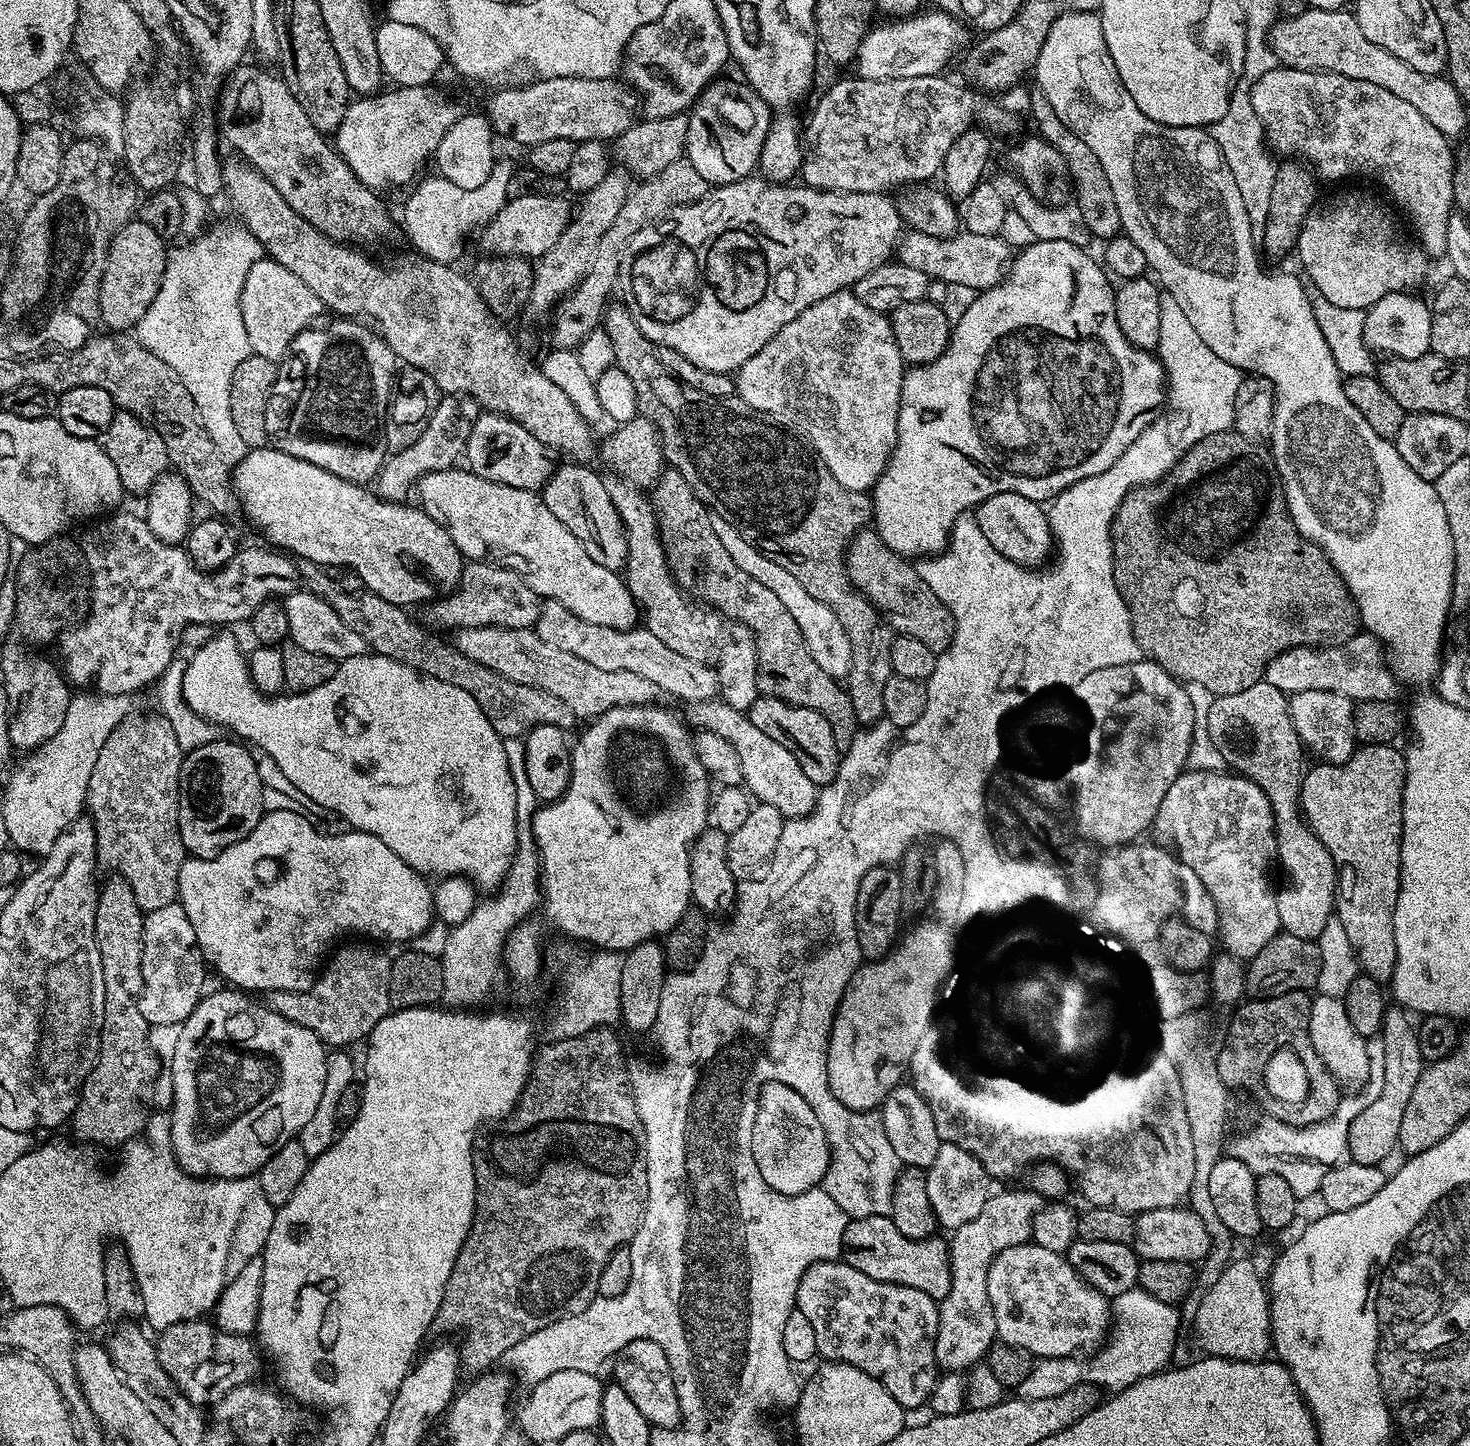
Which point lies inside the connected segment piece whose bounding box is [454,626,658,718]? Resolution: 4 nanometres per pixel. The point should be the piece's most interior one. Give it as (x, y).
(517, 653)

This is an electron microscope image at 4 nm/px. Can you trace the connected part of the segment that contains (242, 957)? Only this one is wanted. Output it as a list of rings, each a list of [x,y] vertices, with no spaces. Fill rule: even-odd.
[[[274,809],[265,811],[258,826],[254,826],[254,830],[250,830],[250,834],[246,834],[246,838],[242,838],[242,842],[234,842],[234,846],[222,850],[222,854],[209,860],[184,859],[182,870],[178,874],[178,890],[180,891],[178,903],[186,910],[186,918],[190,918],[190,926],[194,926],[194,934],[198,938],[198,946],[202,950],[205,961],[211,967],[212,964],[216,967],[217,974],[224,979],[224,982],[248,994],[305,992],[310,990],[310,986],[316,980],[317,969],[321,967],[329,949],[337,943],[335,940],[339,936],[346,935],[347,932],[353,932],[356,938],[373,936],[376,940],[412,940],[415,936],[422,935],[432,922],[434,923],[433,889],[430,886],[428,888],[427,883],[429,884],[429,881],[421,873],[415,872],[410,865],[402,862],[402,858],[398,858],[398,854],[394,854],[394,850],[390,850],[390,846],[386,846],[386,842],[382,842],[382,838],[374,838],[374,834],[357,831],[337,837],[332,837],[327,833],[318,834],[311,826],[307,815],[294,813],[291,810]]]

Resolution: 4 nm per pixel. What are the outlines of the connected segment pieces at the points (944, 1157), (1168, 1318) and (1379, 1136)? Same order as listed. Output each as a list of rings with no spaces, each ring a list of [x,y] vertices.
[[[941,1143],[937,1157],[926,1170],[926,1195],[936,1215],[937,1225],[941,1229],[955,1230],[958,1226],[966,1226],[966,1222],[970,1222],[970,1218],[978,1218],[978,1214],[982,1214],[982,1210],[988,1204],[988,1197],[990,1195],[988,1183],[990,1183],[990,1177],[983,1166],[971,1154],[953,1144]]]
[[[1137,1286],[1122,1295],[1113,1297],[1110,1304],[1113,1314],[1113,1331],[1109,1333],[1105,1346],[1099,1349],[1090,1366],[1082,1366],[1077,1359],[1039,1359],[1026,1378],[1014,1390],[1019,1400],[1037,1401],[1041,1398],[1063,1396],[1074,1386],[1095,1383],[1108,1392],[1129,1388],[1142,1377],[1163,1371],[1176,1348],[1179,1335],[1179,1309],[1175,1305],[1162,1303]]]
[[[1391,1003],[1384,1011],[1380,1042],[1384,1076],[1382,1088],[1372,1102],[1370,1100],[1365,1103],[1348,1132],[1349,1152],[1353,1163],[1376,1167],[1383,1165],[1384,1160],[1388,1159],[1392,1152],[1395,1153],[1399,1145],[1402,1117],[1426,1066],[1415,1019],[1398,1003]]]

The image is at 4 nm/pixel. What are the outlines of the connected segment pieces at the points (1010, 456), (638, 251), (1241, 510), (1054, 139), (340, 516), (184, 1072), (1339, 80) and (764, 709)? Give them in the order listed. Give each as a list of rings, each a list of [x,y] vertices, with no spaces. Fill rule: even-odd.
[[[1033,239],[1032,244],[1025,246],[1021,252],[1017,251],[1010,261],[1010,267],[1000,283],[995,284],[993,288],[983,289],[977,295],[975,302],[970,305],[970,310],[966,310],[966,314],[962,314],[962,318],[958,318],[958,322],[951,325],[952,336],[948,340],[946,350],[939,358],[929,364],[918,364],[909,367],[904,373],[904,381],[902,382],[902,394],[900,395],[900,409],[898,410],[898,418],[896,419],[896,445],[892,448],[892,458],[888,462],[888,467],[884,473],[876,479],[875,484],[870,489],[872,498],[872,515],[874,517],[874,531],[880,535],[882,542],[886,546],[890,546],[890,550],[894,550],[899,556],[905,558],[931,558],[944,551],[948,546],[948,537],[952,534],[952,527],[962,513],[975,509],[976,505],[981,504],[986,498],[990,498],[994,494],[1002,494],[1003,492],[1017,492],[1026,498],[1037,502],[1045,502],[1051,498],[1059,497],[1074,482],[1078,482],[1082,478],[1090,478],[1094,474],[1102,474],[1102,470],[1110,470],[1110,466],[1114,466],[1114,462],[1118,462],[1118,458],[1122,458],[1122,454],[1128,452],[1131,444],[1135,444],[1137,438],[1148,429],[1149,424],[1154,419],[1156,407],[1163,405],[1166,400],[1166,373],[1163,364],[1151,351],[1143,348],[1136,348],[1126,338],[1126,334],[1122,334],[1122,330],[1118,326],[1118,318],[1114,310],[1114,302],[1116,301],[1116,288],[1110,279],[1109,273],[1105,271],[1099,263],[1096,264],[1083,251],[1081,245],[1071,244],[1070,242],[1058,242],[1057,240],[1037,240]]]
[[[753,174],[746,180],[713,187],[701,200],[695,200],[693,204],[681,204],[664,219],[638,230],[638,234],[634,234],[628,243],[624,267],[618,277],[618,292],[624,295],[623,307],[628,309],[634,322],[638,322],[638,330],[642,330],[642,334],[646,334],[646,338],[650,338],[653,344],[678,350],[682,358],[694,362],[694,366],[702,366],[702,370],[732,374],[747,360],[754,358],[754,354],[758,354],[758,350],[762,350],[762,346],[766,346],[766,342],[770,342],[770,338],[774,338],[782,326],[794,322],[802,310],[822,302],[822,298],[830,298],[830,294],[851,289],[862,278],[866,278],[870,270],[889,263],[891,256],[888,255],[891,252],[893,255],[902,235],[900,209],[897,201],[891,200],[891,195],[883,192],[827,192],[821,188],[792,186],[788,182],[773,182]]]
[[[1234,430],[1202,438],[1163,478],[1153,484],[1142,484],[1126,493],[1112,519],[1112,557],[1114,582],[1130,610],[1134,638],[1145,657],[1165,668],[1181,682],[1198,682],[1201,686],[1206,686],[1213,697],[1238,694],[1238,690],[1254,686],[1264,679],[1264,671],[1269,662],[1283,652],[1289,652],[1292,648],[1339,646],[1355,638],[1362,628],[1360,609],[1356,607],[1356,599],[1344,585],[1344,579],[1338,574],[1328,555],[1294,526],[1271,451],[1263,443],[1247,440]]]
[[[1038,90],[1033,91],[1033,96],[1028,100],[1028,108],[1032,111],[1032,120],[1037,128],[1035,131],[1040,139],[1058,149],[1066,162],[1068,175],[1074,185],[1074,203],[1078,206],[1078,210],[1082,210],[1084,227],[1093,237],[1097,236],[1100,242],[1107,242],[1113,236],[1121,235],[1118,202],[1114,202],[1114,190],[1110,190],[1106,170],[1102,170],[1102,162],[1098,162],[1094,150],[1090,150],[1090,146],[1086,146],[1086,142],[1082,142],[1082,138],[1078,138],[1078,134],[1074,134],[1070,126],[1066,126],[1062,118],[1058,118],[1058,114],[1054,114],[1054,106],[1050,106],[1046,94]]]
[[[279,446],[249,450],[235,465],[232,487],[242,512],[252,519],[253,526],[269,540],[265,540],[269,545],[309,564],[345,564],[348,570],[360,577],[361,585],[367,591],[386,598],[386,602],[401,606],[424,606],[447,596],[460,584],[465,557],[454,546],[448,531],[434,522],[434,518],[430,518],[423,508],[407,508],[409,505],[404,502],[382,500],[375,491],[338,478],[310,462],[294,458]]]
[[[232,986],[221,992],[209,991],[178,1028],[178,1042],[170,1058],[172,1103],[170,1138],[176,1164],[191,1176],[213,1180],[233,1180],[256,1176],[262,1166],[289,1140],[299,1137],[302,1126],[314,1118],[322,1090],[326,1090],[326,1062],[329,1049],[323,1040],[282,1018],[267,1006],[255,1004],[251,995]]]
[[[1278,66],[1258,82],[1250,86],[1252,101],[1254,102],[1254,112],[1264,124],[1264,134],[1266,143],[1273,153],[1280,158],[1299,158],[1303,163],[1309,165],[1313,172],[1321,181],[1324,180],[1344,180],[1347,176],[1369,176],[1372,180],[1377,180],[1386,191],[1392,195],[1392,200],[1408,215],[1408,220],[1412,223],[1412,228],[1416,231],[1415,239],[1421,248],[1430,258],[1443,257],[1446,252],[1446,230],[1449,229],[1450,216],[1454,211],[1452,202],[1452,170],[1454,167],[1454,148],[1449,137],[1443,136],[1438,130],[1438,126],[1430,126],[1410,102],[1405,102],[1403,98],[1398,98],[1398,94],[1390,94],[1390,90],[1382,90],[1382,86],[1374,86],[1374,82],[1362,82],[1358,78],[1346,78],[1342,74],[1333,72],[1315,72],[1314,70],[1298,70],[1297,68],[1286,68]]]
[[[761,694],[748,707],[747,714],[750,722],[754,722],[758,730],[762,730],[762,734],[770,734],[774,742],[782,742],[782,746],[786,746],[786,750],[790,750],[794,758],[798,758],[798,766],[802,766],[810,782],[823,786],[834,779],[842,754],[834,742],[834,734],[826,731],[826,725],[817,712],[809,712],[807,708],[794,708],[786,702],[771,700]],[[784,720],[788,723],[788,728],[784,725]]]

